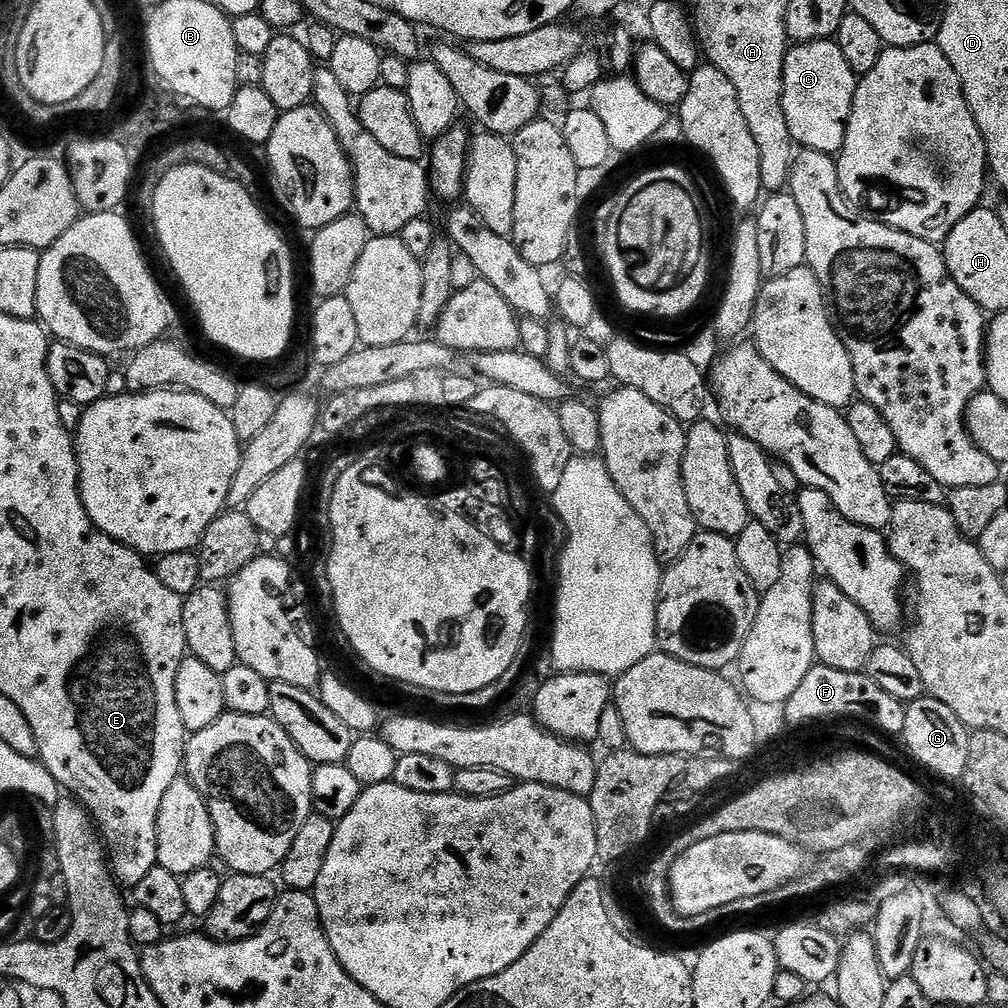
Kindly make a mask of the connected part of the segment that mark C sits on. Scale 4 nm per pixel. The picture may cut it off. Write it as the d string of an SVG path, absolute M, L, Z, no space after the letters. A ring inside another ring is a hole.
M835 39L811 40L808 44L789 47L788 56L784 59L784 113L786 126L790 126L793 141L801 149L810 152L839 153L848 137L848 119L852 113L857 83L856 71L852 69L850 62L846 62L846 54L842 54Z

